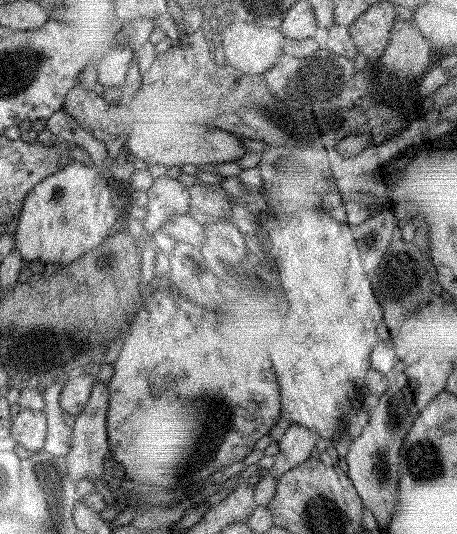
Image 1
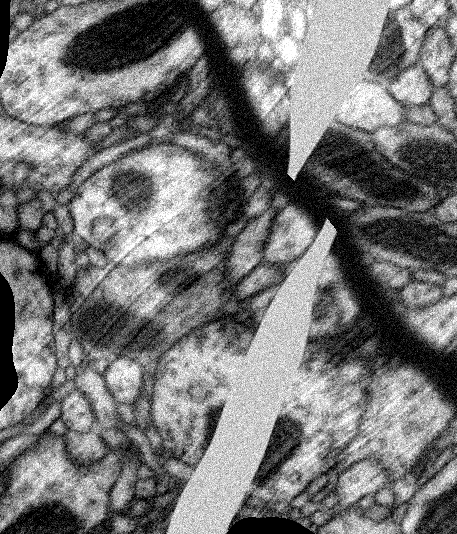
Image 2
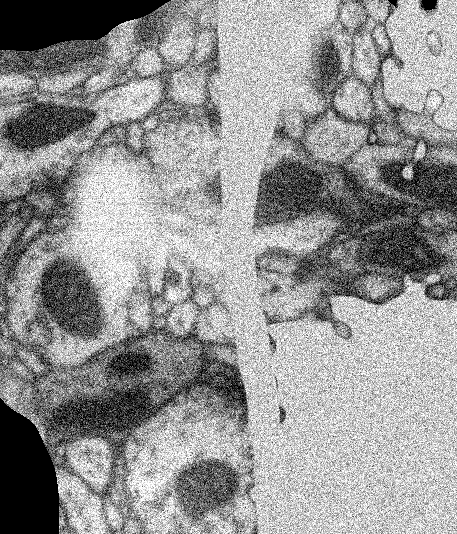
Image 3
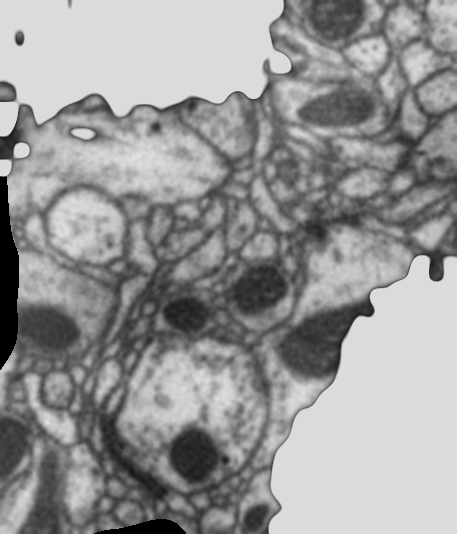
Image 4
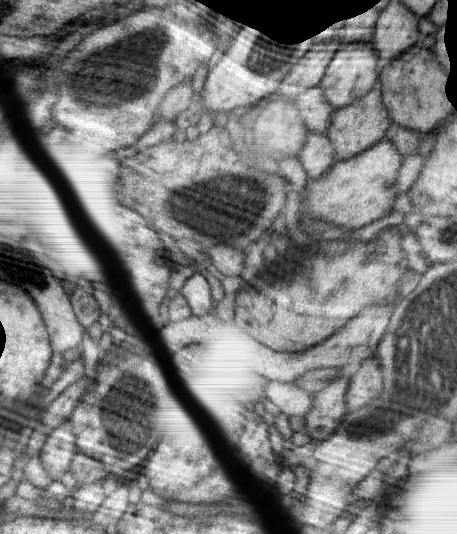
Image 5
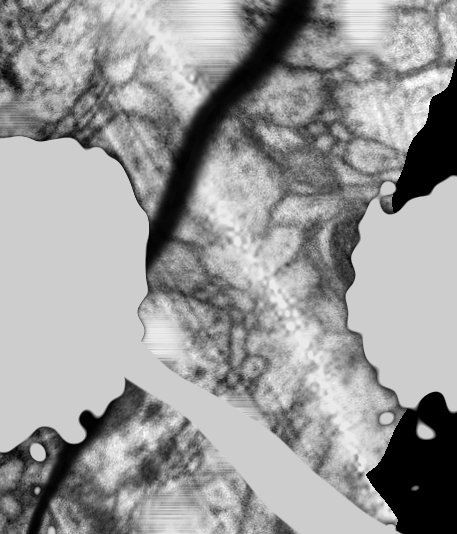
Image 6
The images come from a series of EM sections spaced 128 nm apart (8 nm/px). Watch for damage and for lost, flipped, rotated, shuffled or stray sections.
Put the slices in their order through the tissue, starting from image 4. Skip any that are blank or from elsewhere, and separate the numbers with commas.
4, 1, 2, 3, 6, 5

